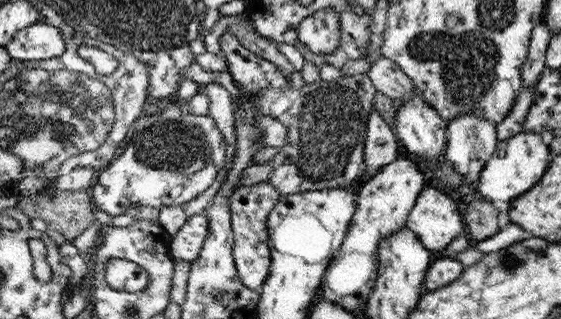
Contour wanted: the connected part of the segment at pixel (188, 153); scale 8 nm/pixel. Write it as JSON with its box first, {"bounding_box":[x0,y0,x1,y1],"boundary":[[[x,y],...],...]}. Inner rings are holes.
{"bounding_box":[92,103,228,216],"boundary":[[[167,103],[155,114],[148,113],[133,123],[131,144],[113,159],[98,177],[98,184],[92,189],[94,204],[111,216],[123,215],[131,206],[143,205],[160,210],[161,207],[184,205],[216,183],[221,169],[226,167],[228,141],[221,132],[217,121],[209,114],[187,113],[185,103]]]}

